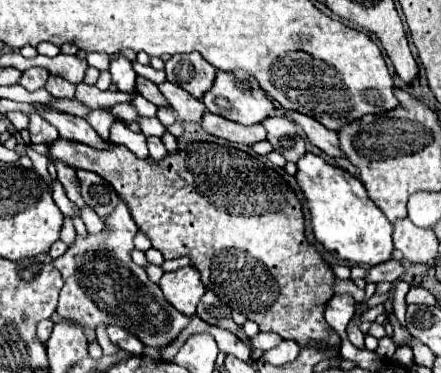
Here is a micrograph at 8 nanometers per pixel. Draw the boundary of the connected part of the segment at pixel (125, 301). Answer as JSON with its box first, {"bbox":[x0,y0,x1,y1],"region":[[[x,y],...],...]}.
{"bbox":[53,202,191,348],"region":[[[119,202],[115,212],[103,220],[103,230],[99,234],[77,234],[67,252],[53,260],[53,266],[65,280],[57,316],[63,322],[73,322],[83,328],[113,324],[137,336],[145,346],[163,348],[175,342],[181,330],[189,326],[191,318],[175,310],[163,298],[161,288],[147,278],[147,272],[131,260],[135,234],[137,226],[125,202]]]}

